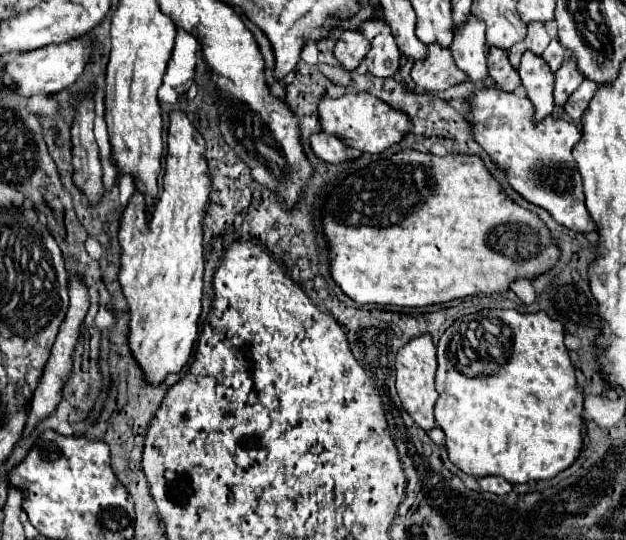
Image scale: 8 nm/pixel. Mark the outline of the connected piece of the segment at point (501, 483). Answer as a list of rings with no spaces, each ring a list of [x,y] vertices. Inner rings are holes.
[[[484,476],[484,478],[478,478],[478,484],[482,490],[486,492],[492,492],[492,494],[508,494],[512,490],[512,484],[506,482],[504,478],[500,476]]]

